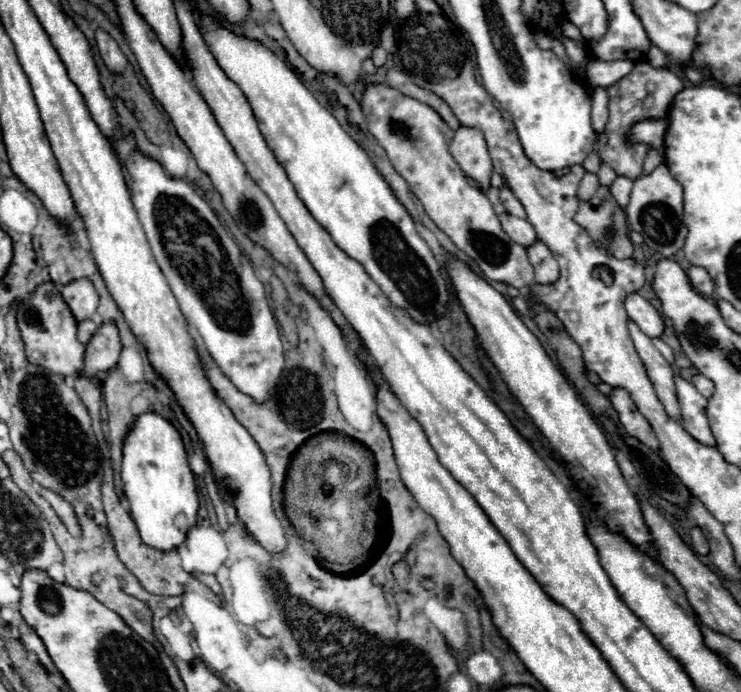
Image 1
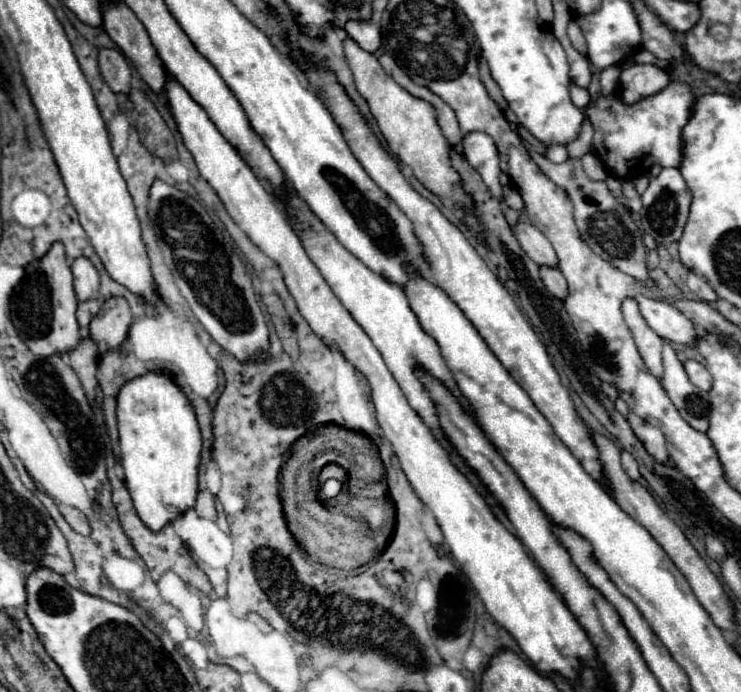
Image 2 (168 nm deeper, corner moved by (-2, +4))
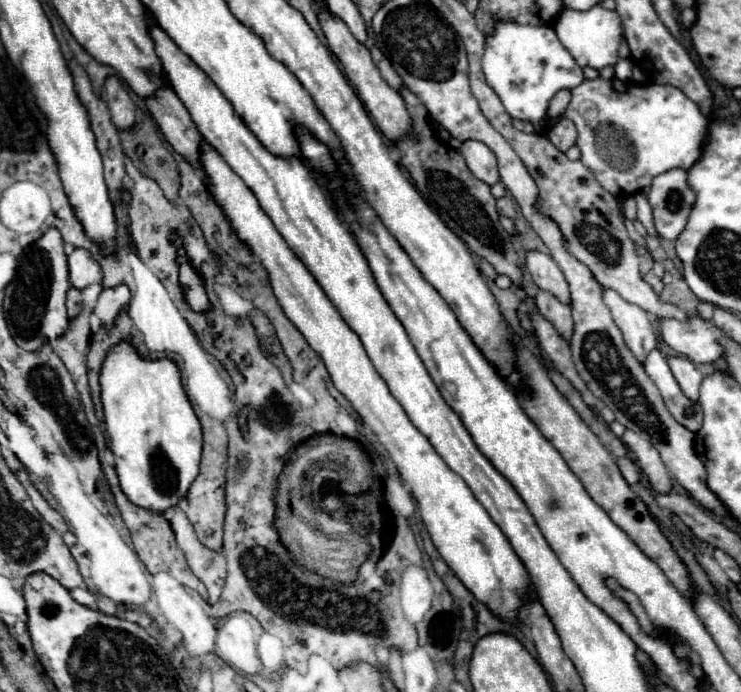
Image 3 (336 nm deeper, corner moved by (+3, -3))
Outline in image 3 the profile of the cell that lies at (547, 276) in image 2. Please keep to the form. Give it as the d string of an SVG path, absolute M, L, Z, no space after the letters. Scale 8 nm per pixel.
M537 290L535 304L537 304L539 312L549 322L553 322L553 326L561 332L561 336L565 336L565 340L569 340L569 332L573 332L571 308L567 304L563 304L561 300L557 300L553 294L545 292L545 290Z

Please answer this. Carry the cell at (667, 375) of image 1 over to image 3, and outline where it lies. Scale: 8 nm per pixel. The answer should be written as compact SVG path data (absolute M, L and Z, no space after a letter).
M605 290L603 300L609 306L615 324L625 336L625 344L633 352L639 362L645 362L647 354L657 346L657 336L651 328L647 312L627 300L623 300L617 292Z

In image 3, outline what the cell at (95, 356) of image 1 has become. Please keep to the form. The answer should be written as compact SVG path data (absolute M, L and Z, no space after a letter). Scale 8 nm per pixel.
M117 286L117 288L105 288L99 296L99 302L95 306L95 316L101 320L105 330L111 330L115 324L115 318L119 316L119 312L129 304L131 294L129 288L125 286Z

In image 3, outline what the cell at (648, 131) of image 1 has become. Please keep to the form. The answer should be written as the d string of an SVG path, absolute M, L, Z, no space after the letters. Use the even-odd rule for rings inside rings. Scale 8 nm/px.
M583 80L577 88L571 90L573 98L565 110L565 118L573 120L577 126L577 146L581 150L581 162L597 176L597 182L611 192L613 196L631 196L637 190L643 190L651 180L667 170L683 168L689 170L699 158L709 118L701 114L699 106L689 100L679 88L661 86L661 84L627 84L613 80ZM605 132L613 132L611 138L603 138ZM625 134L631 144L625 144Z

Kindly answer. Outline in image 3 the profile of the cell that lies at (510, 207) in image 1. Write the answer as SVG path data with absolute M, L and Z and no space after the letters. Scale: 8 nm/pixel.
M503 196L497 200L497 212L503 214L503 216L509 216L509 218L515 218L517 210L515 210L515 202L511 196Z

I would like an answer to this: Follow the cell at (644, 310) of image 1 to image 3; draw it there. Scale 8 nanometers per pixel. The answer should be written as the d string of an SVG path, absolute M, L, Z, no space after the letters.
M693 316L687 322L679 322L673 318L663 320L659 326L659 334L677 354L687 356L695 364L709 364L709 362L715 362L717 358L721 358L721 346L717 344L717 336L723 336L723 332L717 330L713 322L705 322L699 316Z

